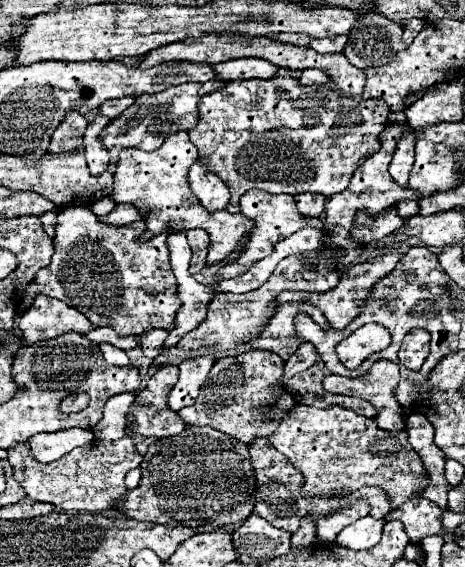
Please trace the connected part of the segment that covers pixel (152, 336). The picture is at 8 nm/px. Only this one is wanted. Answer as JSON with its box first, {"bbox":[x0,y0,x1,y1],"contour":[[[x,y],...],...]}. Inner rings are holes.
{"bbox":[140,329,168,359],"contour":[[[150,329],[148,333],[142,333],[140,335],[140,347],[142,347],[144,355],[150,359],[158,357],[162,353],[166,337],[168,337],[168,331],[164,331],[164,329]]]}

